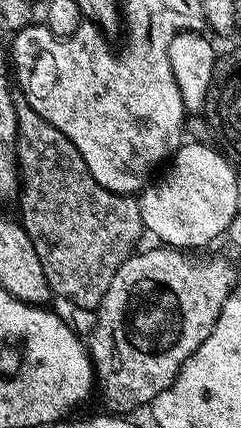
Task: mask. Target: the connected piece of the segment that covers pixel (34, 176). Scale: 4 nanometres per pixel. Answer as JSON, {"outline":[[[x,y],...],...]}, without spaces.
{"outline":[[[22,96],[16,98],[16,115],[16,164],[21,185],[18,221],[38,252],[53,295],[95,311],[110,288],[110,280],[114,280],[114,272],[137,249],[136,241],[145,237],[137,199],[102,188],[90,176],[82,152],[54,124],[42,120]]]}

